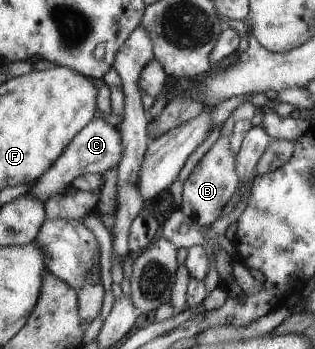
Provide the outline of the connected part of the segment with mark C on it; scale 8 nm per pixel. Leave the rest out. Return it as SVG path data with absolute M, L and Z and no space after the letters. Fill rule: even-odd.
M102 116L99 119L93 119L73 137L71 143L65 147L62 155L55 160L55 163L32 183L33 187L29 189L29 195L37 197L45 203L56 193L71 186L78 175L102 175L105 171L109 171L111 167L115 167L121 161L122 153L121 134L117 126L110 125L103 120Z

